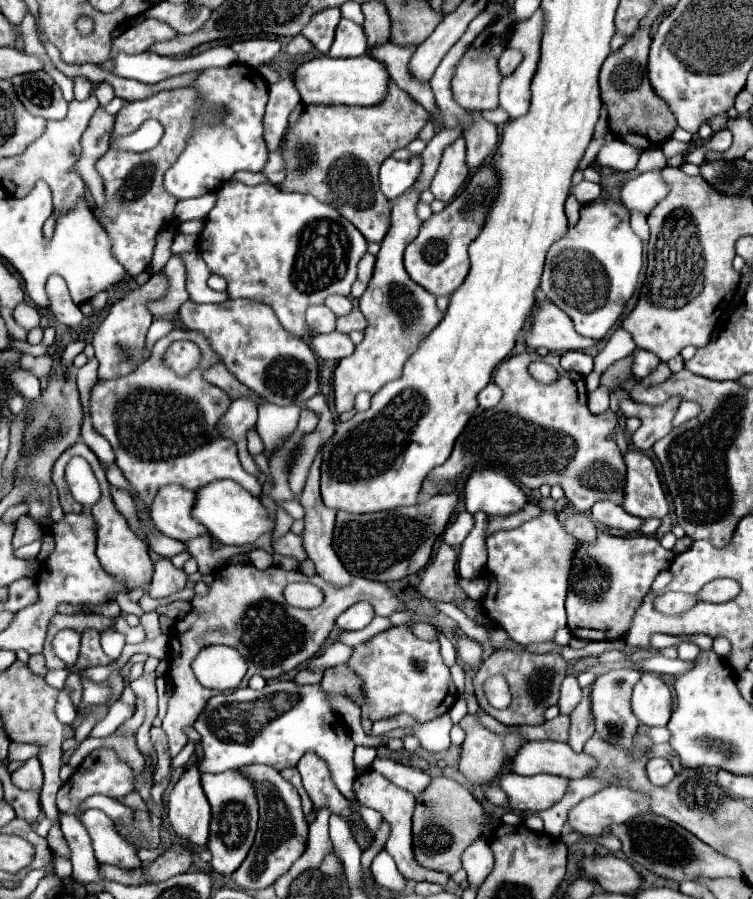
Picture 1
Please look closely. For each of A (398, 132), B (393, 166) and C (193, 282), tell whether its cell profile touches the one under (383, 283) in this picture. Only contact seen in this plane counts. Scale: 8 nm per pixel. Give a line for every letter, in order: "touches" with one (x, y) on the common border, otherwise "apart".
A: touches (389, 222)
B: touches (401, 195)
C: apart

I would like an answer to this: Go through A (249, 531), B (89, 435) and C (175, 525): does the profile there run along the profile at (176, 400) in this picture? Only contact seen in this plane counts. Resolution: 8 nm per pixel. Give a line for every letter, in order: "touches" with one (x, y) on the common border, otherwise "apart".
A: touches (234, 481)
B: touches (105, 438)
C: touches (161, 487)

